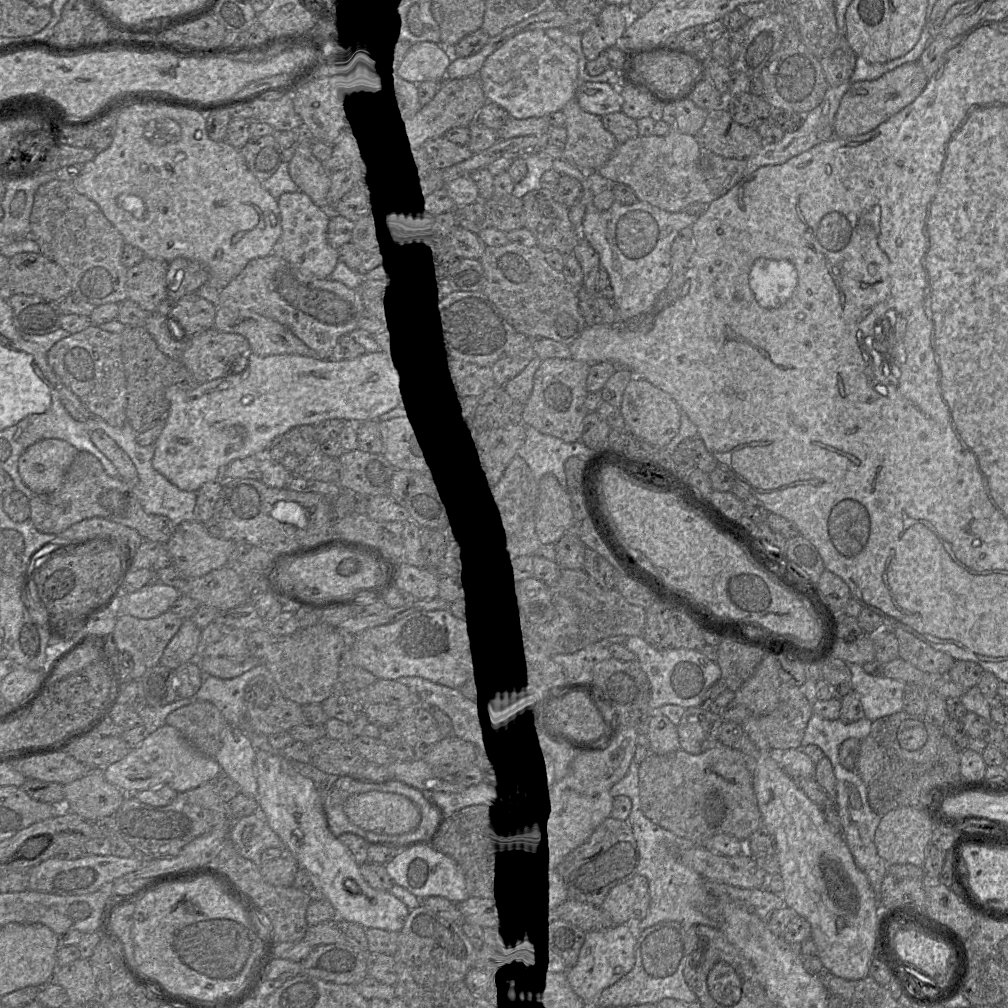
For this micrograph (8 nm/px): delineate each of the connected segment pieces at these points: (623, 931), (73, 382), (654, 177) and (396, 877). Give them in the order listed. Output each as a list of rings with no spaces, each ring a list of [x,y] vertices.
[[[618,924],[611,928],[593,930],[586,938],[574,965],[570,965],[575,993],[589,1006],[596,1005],[600,993],[625,976],[635,964],[635,945],[637,938],[631,931],[631,925]]]
[[[91,325],[57,342],[47,353],[47,360],[62,383],[81,400],[92,416],[101,418],[114,427],[122,427],[127,423],[127,385],[122,361],[121,334],[104,331],[96,325]]]
[[[675,128],[664,135],[636,136],[619,143],[598,173],[610,183],[628,185],[639,201],[668,212],[680,212],[693,203],[709,204],[727,193],[744,176],[745,159],[725,158],[702,146],[693,135]]]
[[[416,846],[400,851],[385,866],[394,882],[389,892],[400,899],[410,910],[422,905],[421,899],[431,896],[444,897],[454,903],[465,901],[471,897],[466,877],[457,862],[436,848]]]

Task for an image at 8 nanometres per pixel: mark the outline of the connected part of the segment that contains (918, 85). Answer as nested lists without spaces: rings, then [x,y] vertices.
[[[919,62],[906,63],[873,81],[859,81],[844,94],[834,122],[834,137],[848,138],[868,133],[911,104],[929,78]]]

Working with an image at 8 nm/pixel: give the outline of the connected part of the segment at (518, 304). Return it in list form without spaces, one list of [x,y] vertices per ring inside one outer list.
[[[509,241],[505,245],[487,246],[480,261],[484,268],[483,293],[518,332],[570,345],[585,329],[577,291],[566,281],[562,271],[548,264],[545,250],[538,245],[527,247]]]

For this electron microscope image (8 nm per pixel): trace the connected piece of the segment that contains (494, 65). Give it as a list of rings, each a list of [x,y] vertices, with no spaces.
[[[541,29],[511,37],[488,56],[477,77],[487,102],[499,105],[517,119],[545,117],[562,111],[575,98],[580,84],[577,54],[550,39]]]

